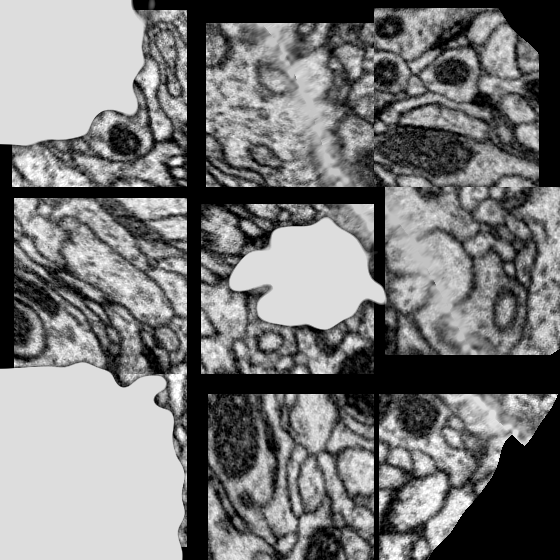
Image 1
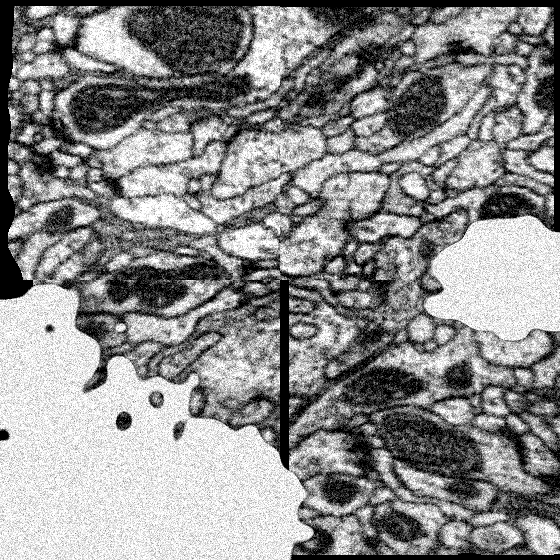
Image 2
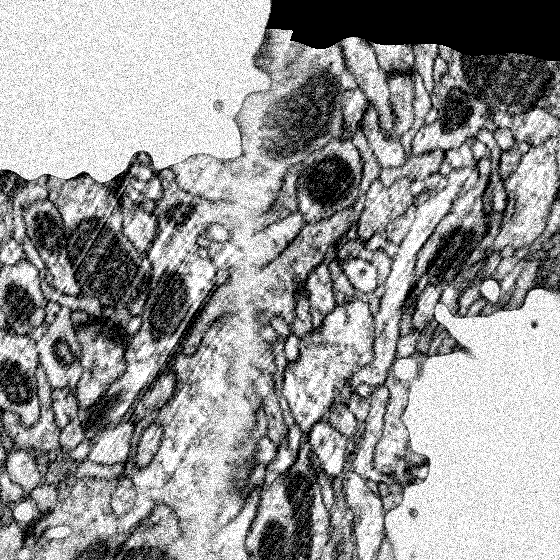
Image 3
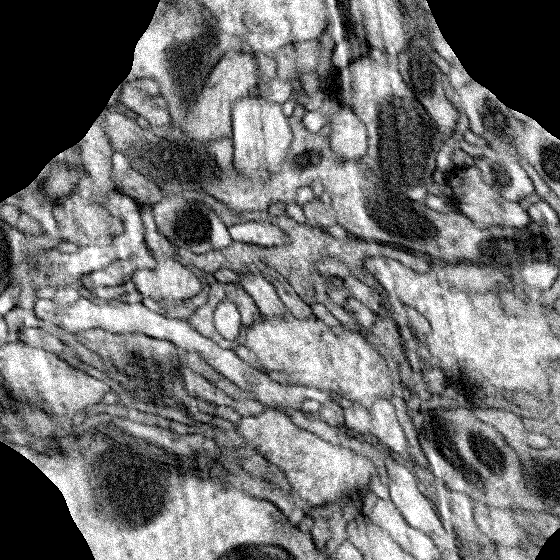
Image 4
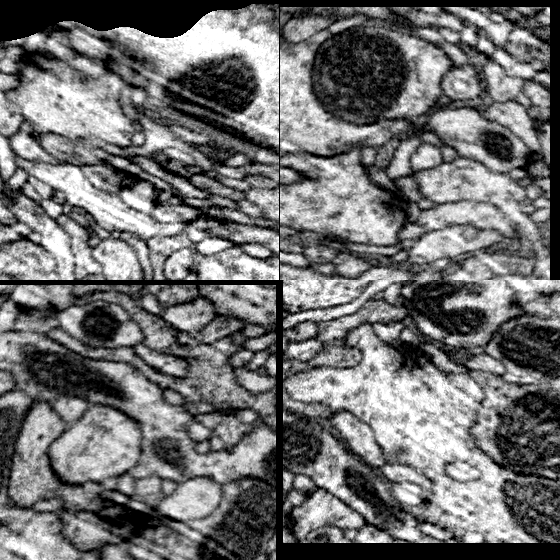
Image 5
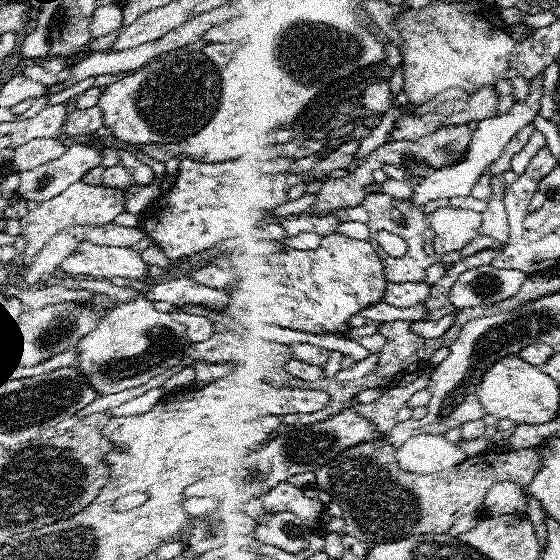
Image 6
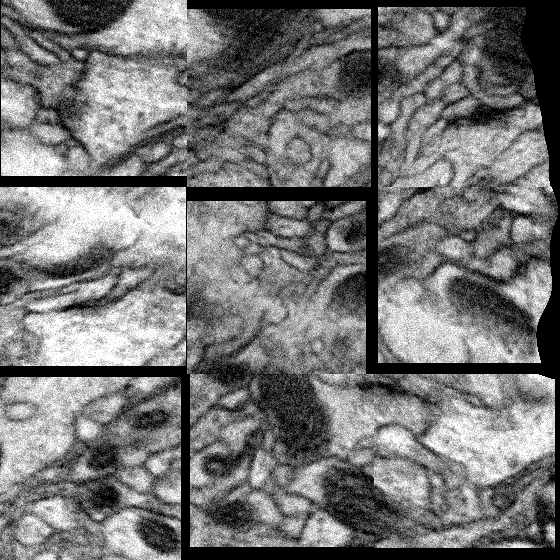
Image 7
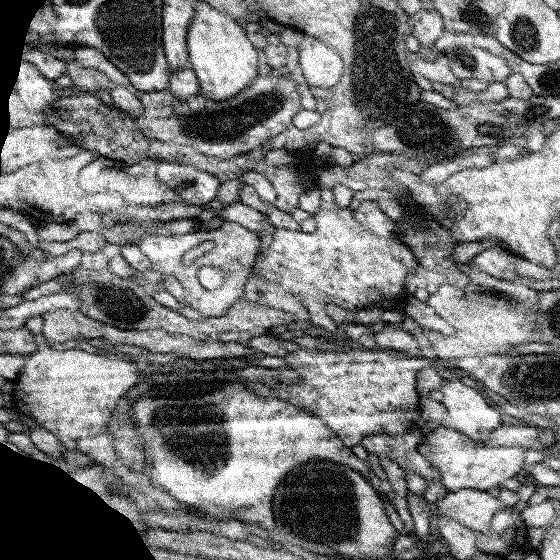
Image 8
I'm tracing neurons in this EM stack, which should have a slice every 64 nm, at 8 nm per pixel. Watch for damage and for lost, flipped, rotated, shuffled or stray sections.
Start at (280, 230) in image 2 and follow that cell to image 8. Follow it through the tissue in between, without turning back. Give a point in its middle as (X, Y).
(397, 337)

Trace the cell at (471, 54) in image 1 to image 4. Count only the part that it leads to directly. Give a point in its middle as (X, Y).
(485, 106)

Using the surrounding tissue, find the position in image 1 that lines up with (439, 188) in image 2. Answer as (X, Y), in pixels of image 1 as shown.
(289, 355)

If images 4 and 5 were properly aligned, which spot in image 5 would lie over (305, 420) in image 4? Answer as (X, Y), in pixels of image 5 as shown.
(296, 233)

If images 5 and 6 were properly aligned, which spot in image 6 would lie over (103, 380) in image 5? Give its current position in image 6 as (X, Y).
(497, 333)

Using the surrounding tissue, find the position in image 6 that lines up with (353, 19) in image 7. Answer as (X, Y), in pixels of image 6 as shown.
(439, 91)

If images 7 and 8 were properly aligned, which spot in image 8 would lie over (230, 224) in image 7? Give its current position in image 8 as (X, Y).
(310, 245)

